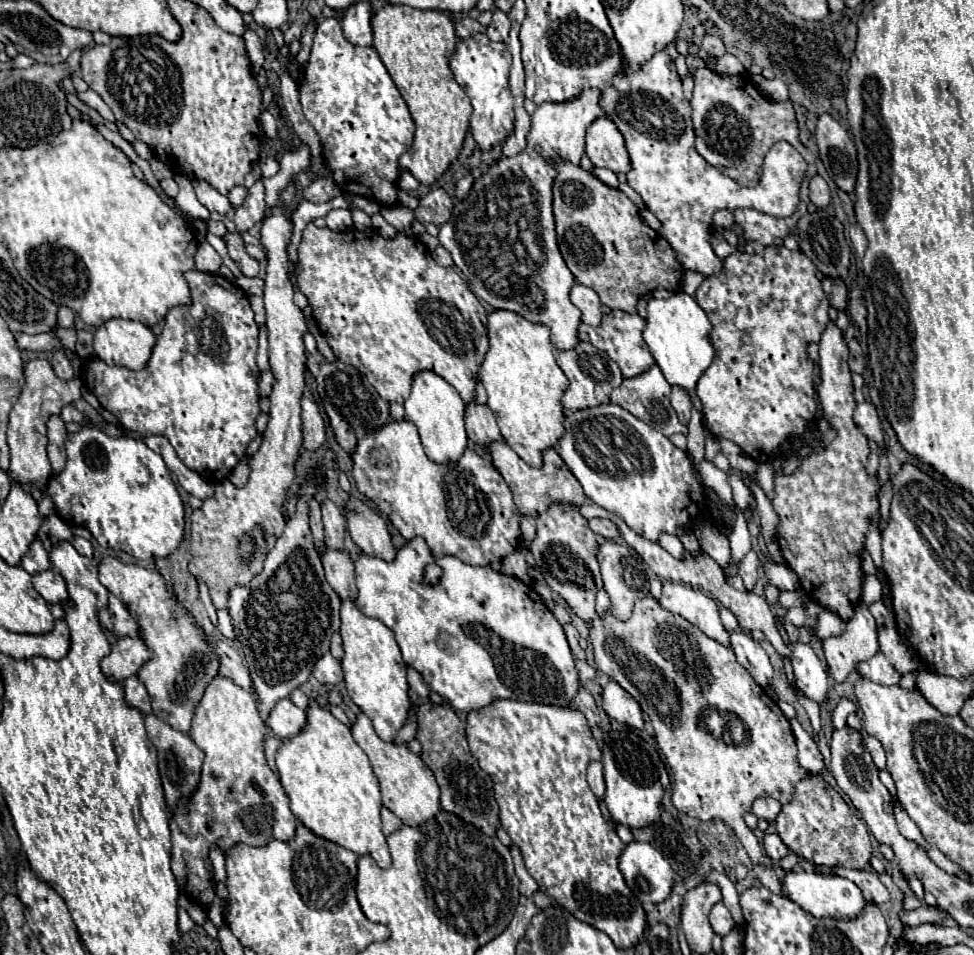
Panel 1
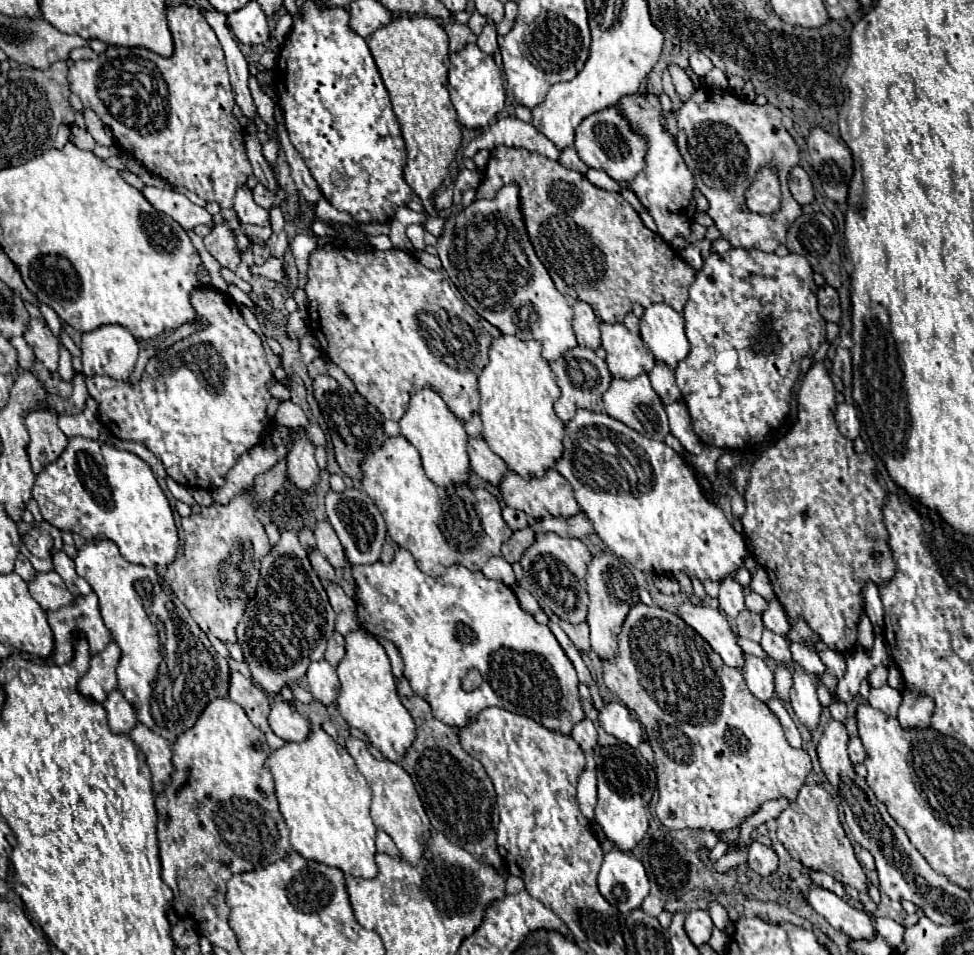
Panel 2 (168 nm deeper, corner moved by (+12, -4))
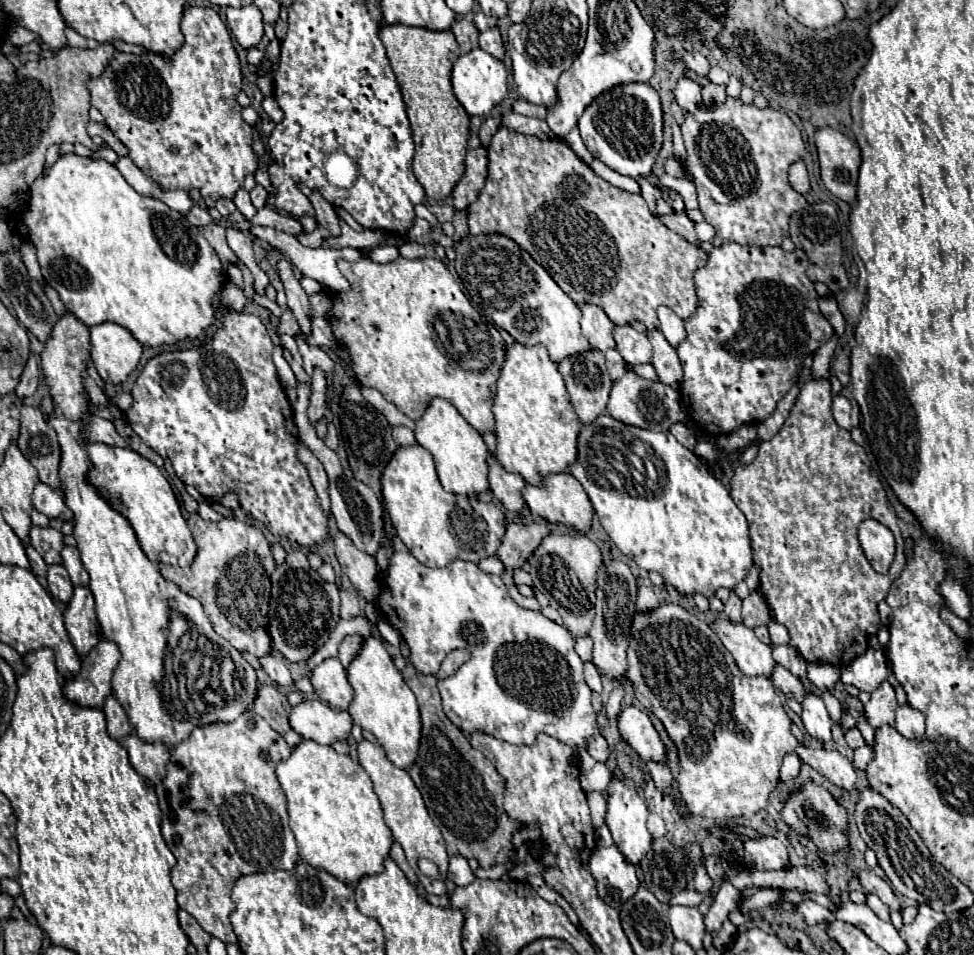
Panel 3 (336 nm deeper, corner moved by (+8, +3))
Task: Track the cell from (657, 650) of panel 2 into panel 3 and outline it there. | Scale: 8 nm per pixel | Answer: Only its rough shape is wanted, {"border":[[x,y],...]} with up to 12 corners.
{"border":[[678,604],[634,616],[626,680],[698,816],[750,818],[800,746],[772,682]]}

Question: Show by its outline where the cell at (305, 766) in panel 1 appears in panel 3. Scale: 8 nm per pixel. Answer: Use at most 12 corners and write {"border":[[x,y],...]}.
{"border":[[304,740],[276,776],[306,864],[350,886],[394,838],[372,780]]}

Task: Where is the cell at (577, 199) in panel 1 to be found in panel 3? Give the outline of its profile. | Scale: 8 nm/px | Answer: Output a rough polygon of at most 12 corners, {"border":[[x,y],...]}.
{"border":[[558,136],[488,146],[470,236],[576,304],[658,328],[706,252]]}

